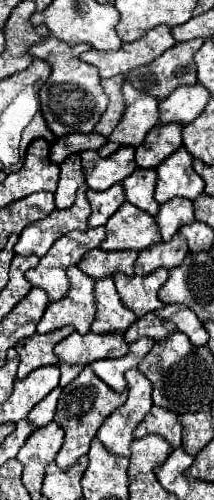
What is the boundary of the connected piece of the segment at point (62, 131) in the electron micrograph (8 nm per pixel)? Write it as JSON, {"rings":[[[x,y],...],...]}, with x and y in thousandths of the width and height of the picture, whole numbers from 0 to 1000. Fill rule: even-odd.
{"rings":[[[210,74],[136,98],[136,106],[154,114],[238,126],[238,154],[192,174],[182,198],[192,198],[192,226],[201,226],[229,258],[266,274],[341,266],[341,262],[360,262],[360,266],[435,262],[444,250],[463,246],[481,222],[509,210],[509,194],[491,190],[491,182],[472,174],[472,154],[463,154],[453,134],[388,126],[369,118],[369,110],[388,102],[416,102],[416,98],[425,98],[416,86],[322,90],[285,78],[257,78],[257,74]]]}

